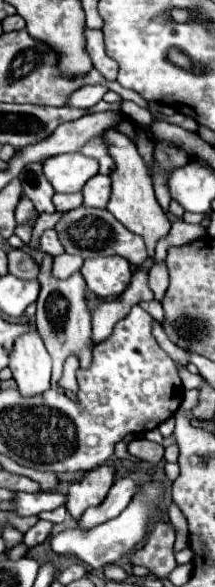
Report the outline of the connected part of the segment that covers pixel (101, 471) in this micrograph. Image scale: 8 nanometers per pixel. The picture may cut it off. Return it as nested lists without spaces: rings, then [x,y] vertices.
[[[102,464],[86,472],[86,476],[80,482],[74,482],[68,490],[68,502],[66,502],[68,512],[76,520],[80,520],[86,508],[100,506],[110,486],[114,484],[114,474],[116,468],[112,464]]]

